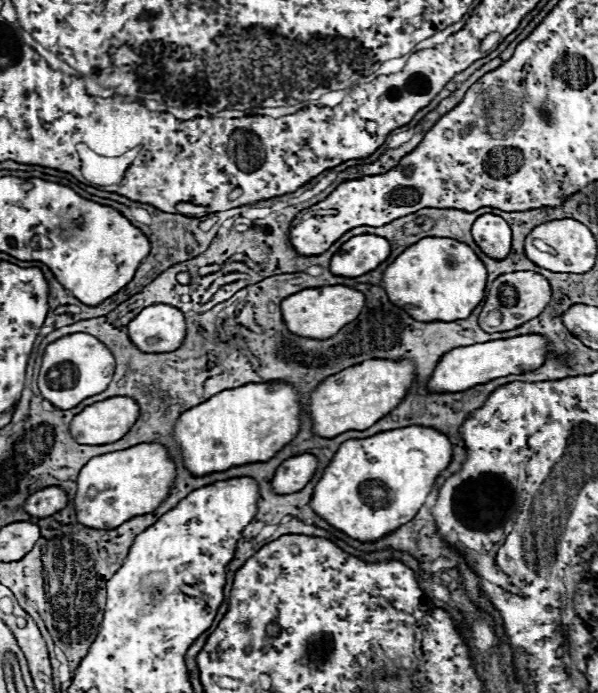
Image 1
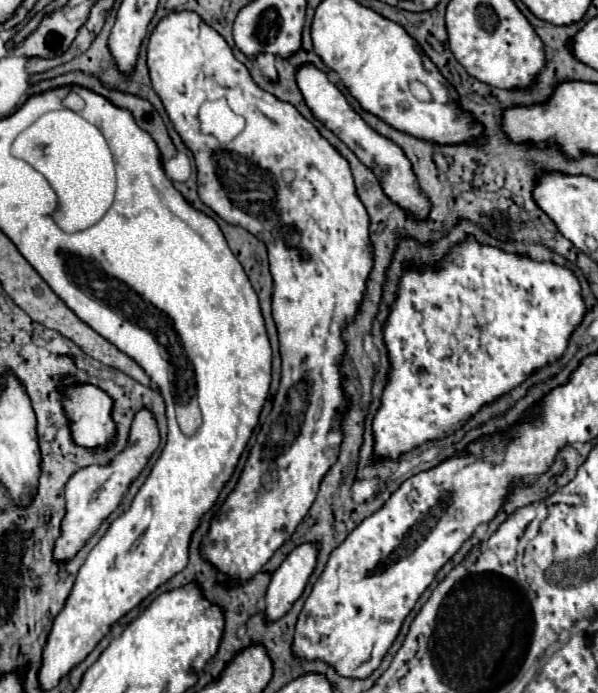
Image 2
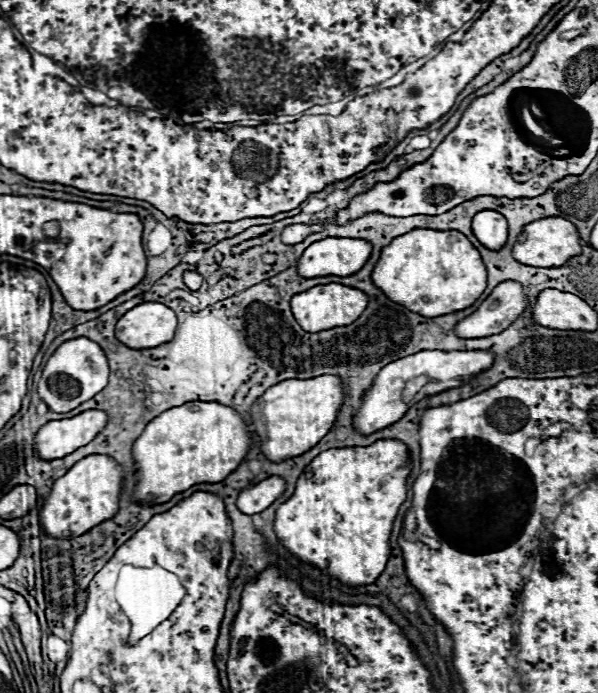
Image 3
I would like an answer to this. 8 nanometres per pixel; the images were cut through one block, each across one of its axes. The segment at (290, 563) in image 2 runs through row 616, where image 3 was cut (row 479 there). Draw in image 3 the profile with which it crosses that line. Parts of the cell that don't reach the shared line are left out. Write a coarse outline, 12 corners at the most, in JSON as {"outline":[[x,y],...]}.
{"outline":[[270,476],[244,488],[236,506],[244,514],[266,510],[284,492],[282,478]]}

